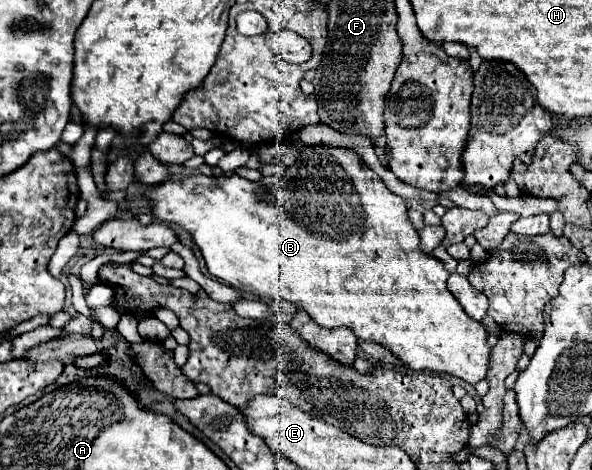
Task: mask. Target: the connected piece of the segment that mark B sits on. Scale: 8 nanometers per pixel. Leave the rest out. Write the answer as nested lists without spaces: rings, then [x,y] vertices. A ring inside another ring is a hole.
[[[304,145],[304,149],[300,151],[300,157],[294,161],[294,165],[290,165],[286,169],[284,177],[262,177],[260,181],[246,181],[238,175],[232,175],[232,177],[188,175],[180,181],[168,179],[158,185],[146,187],[146,195],[142,199],[146,201],[146,205],[152,209],[152,215],[160,223],[178,225],[184,231],[188,231],[192,235],[194,243],[200,247],[210,275],[226,281],[228,285],[232,285],[240,291],[246,291],[246,293],[254,293],[260,299],[268,299],[268,301],[286,299],[286,301],[294,303],[298,309],[306,311],[318,325],[322,325],[326,329],[334,329],[334,327],[342,327],[342,325],[350,327],[358,339],[370,339],[370,341],[376,341],[376,343],[384,345],[386,349],[390,349],[396,357],[400,357],[404,361],[404,365],[408,369],[450,373],[450,375],[456,375],[472,385],[476,385],[480,379],[486,377],[488,355],[490,355],[490,347],[486,343],[486,339],[488,339],[486,329],[482,327],[482,323],[470,319],[464,313],[462,305],[446,289],[446,281],[448,281],[450,273],[444,269],[444,263],[440,259],[420,251],[418,231],[412,227],[412,223],[408,219],[408,207],[406,207],[404,199],[400,195],[392,193],[386,187],[386,183],[364,163],[364,159],[354,149],[332,147],[332,145]],[[292,209],[324,209],[324,213],[320,213],[320,217],[292,217]]]

